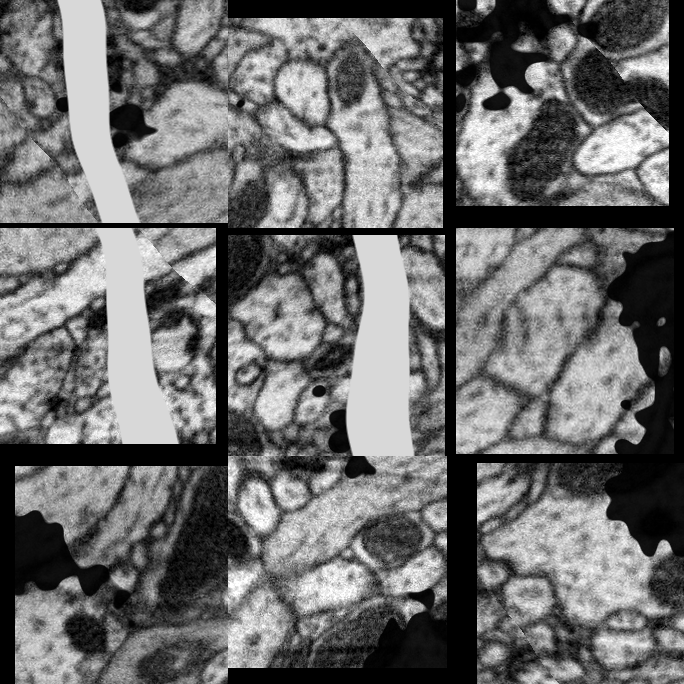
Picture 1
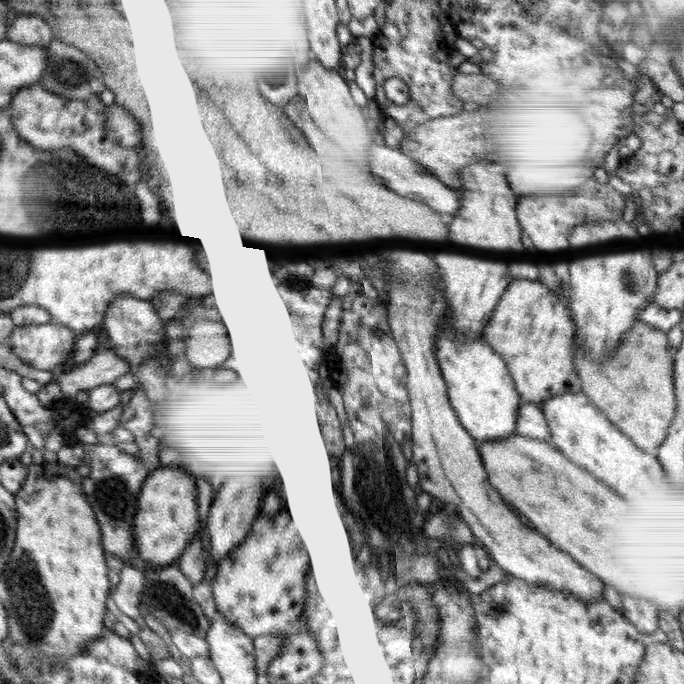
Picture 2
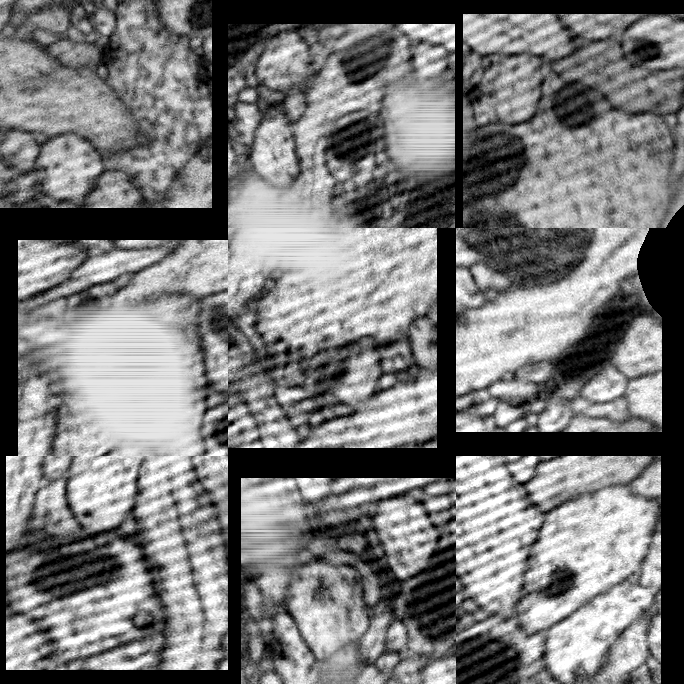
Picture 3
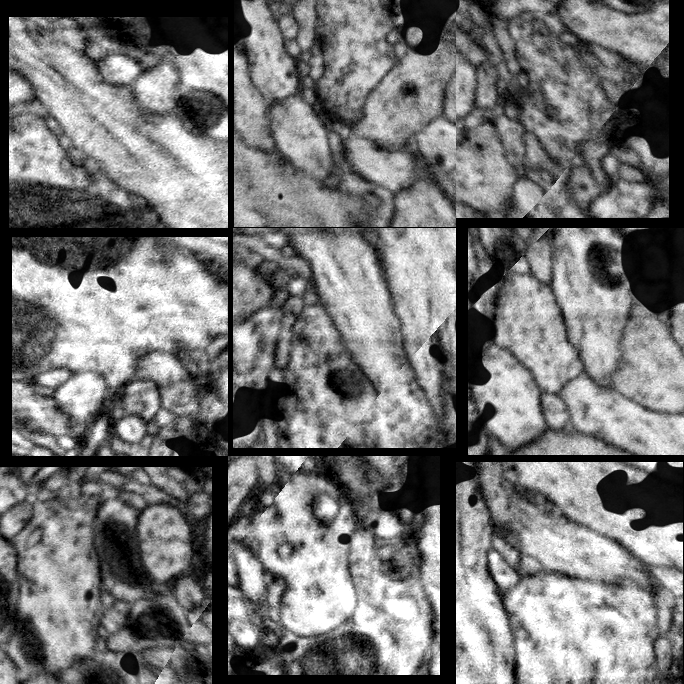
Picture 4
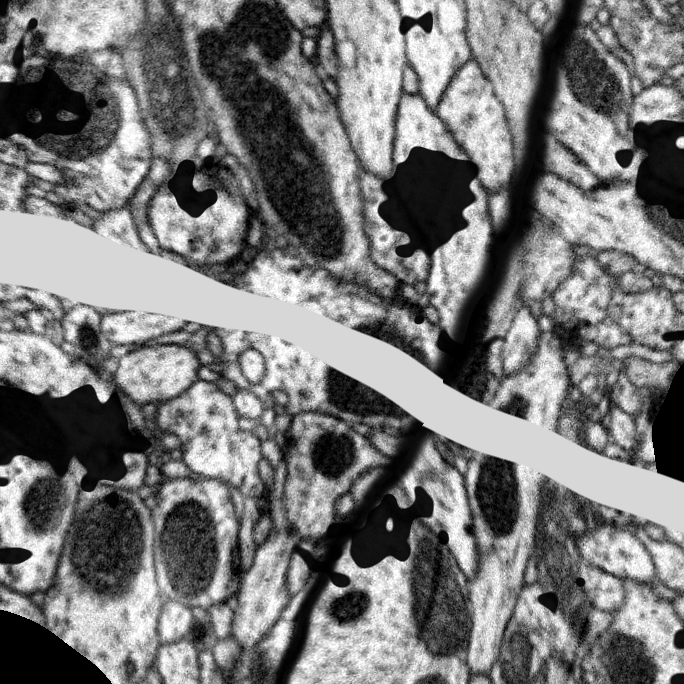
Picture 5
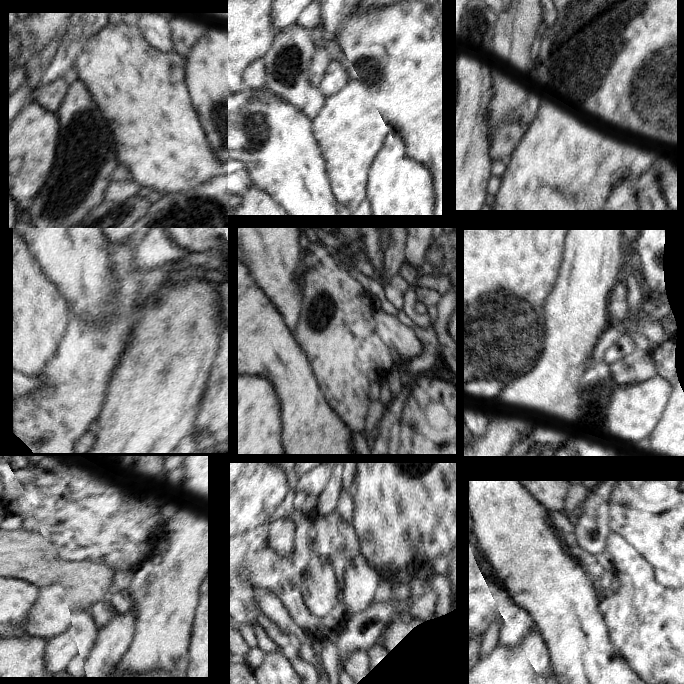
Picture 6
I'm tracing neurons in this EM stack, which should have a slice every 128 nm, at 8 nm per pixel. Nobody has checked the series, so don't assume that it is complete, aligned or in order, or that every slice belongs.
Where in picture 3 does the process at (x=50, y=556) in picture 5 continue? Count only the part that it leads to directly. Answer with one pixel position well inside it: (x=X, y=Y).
(x=577, y=644)

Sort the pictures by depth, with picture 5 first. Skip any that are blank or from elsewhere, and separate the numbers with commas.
5, 1, 2, 4, 6, 3

